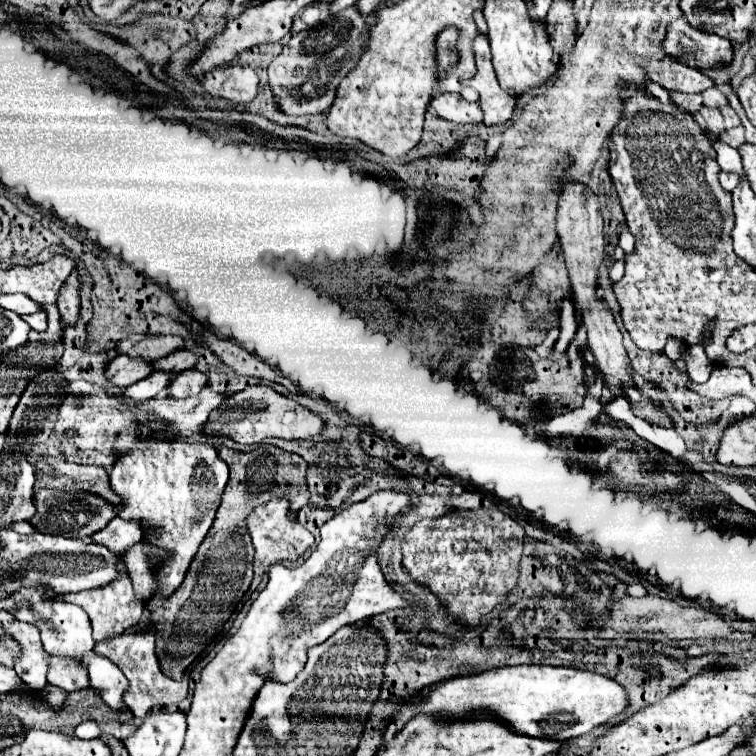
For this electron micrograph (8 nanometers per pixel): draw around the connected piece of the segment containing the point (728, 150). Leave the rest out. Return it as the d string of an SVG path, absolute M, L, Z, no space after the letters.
M709 135L709 139L711 139L713 147L715 147L717 153L719 153L719 167L721 167L723 171L735 171L735 173L741 173L741 175L743 175L739 151L733 149L733 147L729 147L729 145L725 145L723 141L719 141L719 139L715 139L715 137L711 137L711 135Z

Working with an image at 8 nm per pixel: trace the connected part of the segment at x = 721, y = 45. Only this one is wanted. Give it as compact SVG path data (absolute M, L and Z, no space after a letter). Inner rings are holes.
M683 17L669 21L661 45L669 57L695 69L721 69L731 63L731 41L695 31Z

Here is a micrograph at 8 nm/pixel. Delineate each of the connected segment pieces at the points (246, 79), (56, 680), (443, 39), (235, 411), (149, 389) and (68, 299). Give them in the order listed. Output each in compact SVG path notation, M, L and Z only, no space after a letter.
M229 65L209 71L201 81L201 87L211 97L223 97L231 103L249 103L257 95L257 73L251 67Z
M49 655L49 671L47 671L47 683L71 693L89 689L89 673L87 667L81 665L73 657L61 657L61 655Z
M455 28L446 29L439 34L437 41L437 67L445 71L445 67L452 67L457 64L458 57L455 44L459 37L459 30Z
M245 387L243 391L231 395L221 403L215 411L211 411L209 419L203 423L203 435L213 437L229 437L237 443L251 445L261 443L265 437L279 437L279 439L309 439L321 433L325 427L323 419L305 407L297 405L293 399L275 393L269 387Z
M151 373L147 379L127 387L123 391L123 397L127 401L145 401L145 399L153 399L157 397L163 387L167 387L167 383L171 383L171 377L165 375L165 373Z
M73 271L69 275L67 283L61 287L59 299L57 299L63 327L77 323L77 317L79 317L79 293L77 291L79 291L79 275L77 275L77 271Z

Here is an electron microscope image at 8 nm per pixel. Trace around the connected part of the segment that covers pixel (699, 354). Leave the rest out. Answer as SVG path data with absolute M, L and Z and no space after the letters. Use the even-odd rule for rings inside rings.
M691 347L691 351L685 353L687 359L687 373L693 381L697 383L705 383L711 375L711 361L707 359L707 355L703 355L703 347Z

